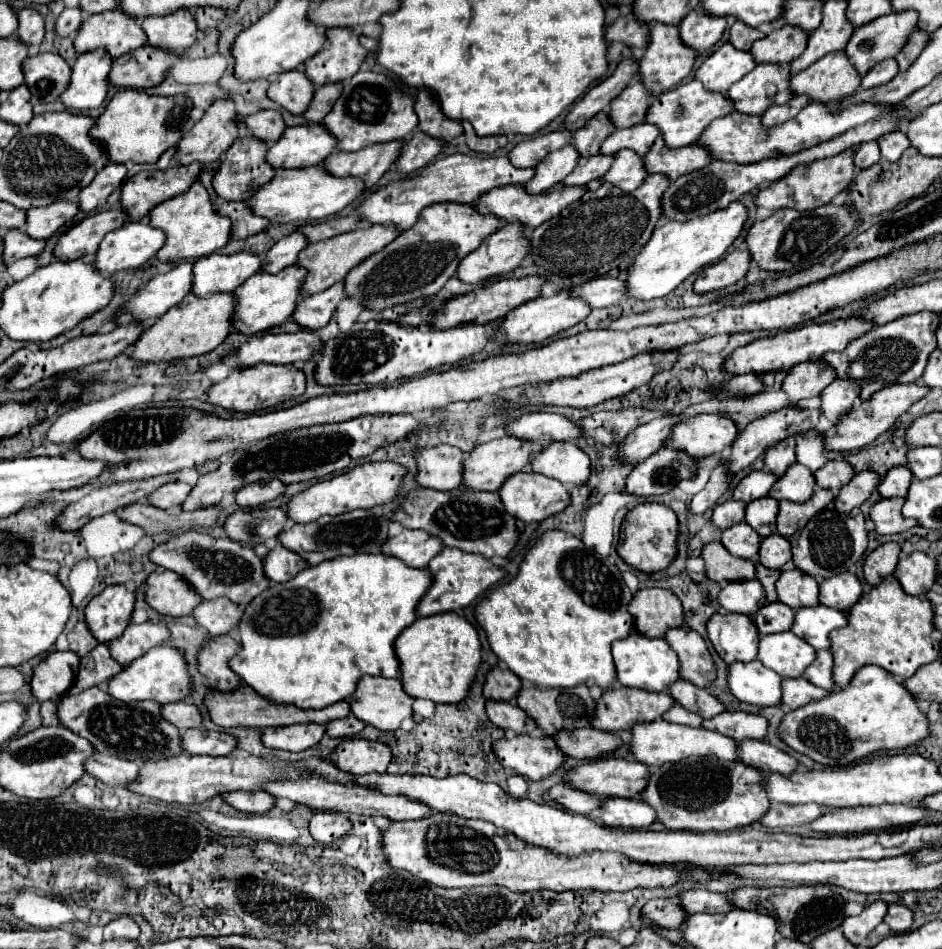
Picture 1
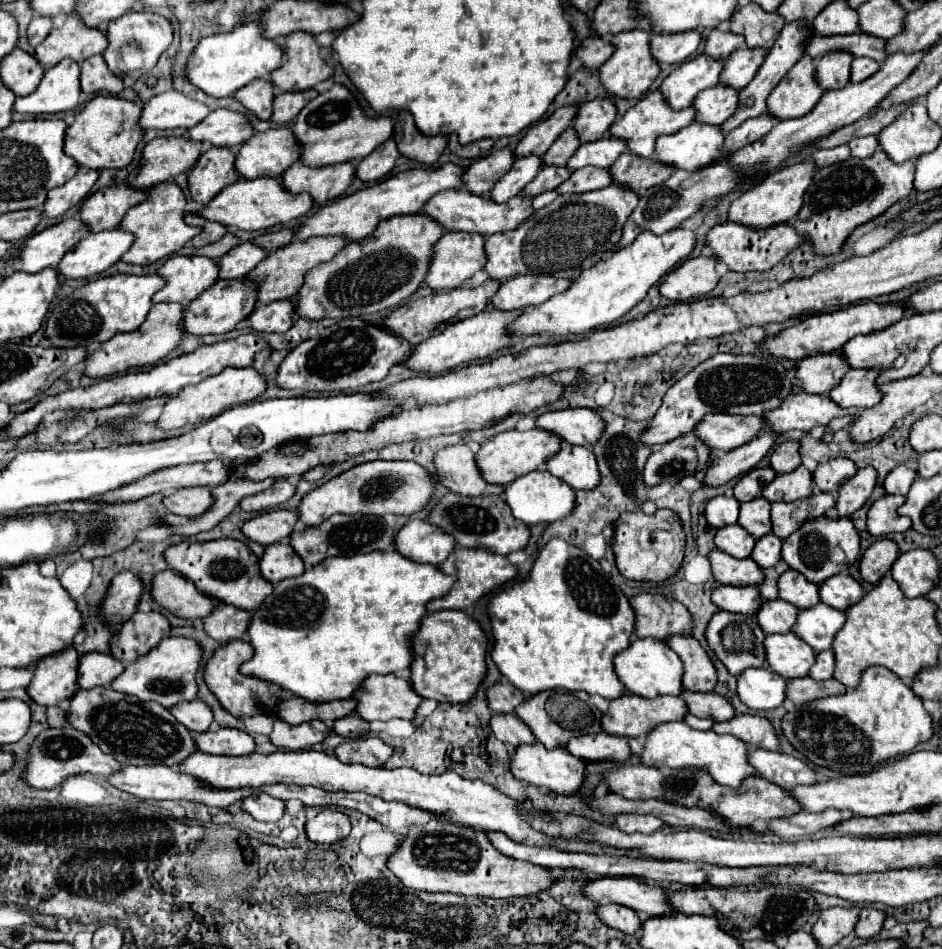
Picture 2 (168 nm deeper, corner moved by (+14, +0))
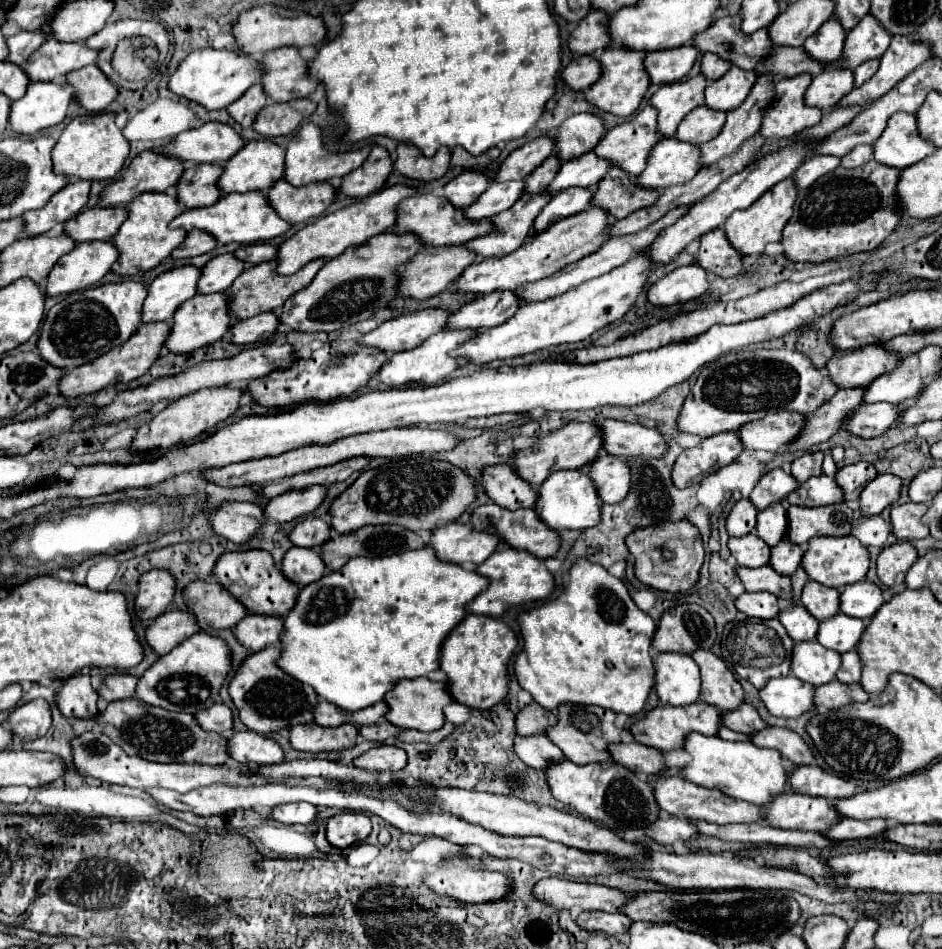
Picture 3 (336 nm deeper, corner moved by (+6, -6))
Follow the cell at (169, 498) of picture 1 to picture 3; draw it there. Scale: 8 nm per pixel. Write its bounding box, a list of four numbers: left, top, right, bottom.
[208,502,264,544]

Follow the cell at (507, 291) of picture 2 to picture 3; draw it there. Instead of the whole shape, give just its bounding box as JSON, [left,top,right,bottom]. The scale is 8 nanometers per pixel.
[448,292,522,330]

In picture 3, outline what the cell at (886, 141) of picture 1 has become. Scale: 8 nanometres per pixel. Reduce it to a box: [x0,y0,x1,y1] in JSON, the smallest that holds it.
[842,144,874,168]

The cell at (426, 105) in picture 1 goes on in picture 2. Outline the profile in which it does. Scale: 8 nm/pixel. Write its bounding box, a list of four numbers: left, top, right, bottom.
[394,112,446,164]

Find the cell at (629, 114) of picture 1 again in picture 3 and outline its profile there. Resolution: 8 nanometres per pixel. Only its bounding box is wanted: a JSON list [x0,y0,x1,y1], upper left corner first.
[556,114,606,160]

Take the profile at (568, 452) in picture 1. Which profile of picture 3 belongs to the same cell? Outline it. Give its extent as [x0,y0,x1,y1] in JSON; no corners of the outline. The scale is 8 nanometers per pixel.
[588,452,630,504]

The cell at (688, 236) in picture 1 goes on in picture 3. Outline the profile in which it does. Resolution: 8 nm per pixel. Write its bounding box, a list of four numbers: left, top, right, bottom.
[454,254,652,364]

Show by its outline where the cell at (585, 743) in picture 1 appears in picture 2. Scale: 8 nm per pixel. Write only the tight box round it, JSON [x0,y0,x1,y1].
[566,732,632,762]

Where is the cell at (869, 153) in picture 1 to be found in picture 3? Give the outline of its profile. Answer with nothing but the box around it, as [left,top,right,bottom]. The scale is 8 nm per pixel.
[794,154,840,188]

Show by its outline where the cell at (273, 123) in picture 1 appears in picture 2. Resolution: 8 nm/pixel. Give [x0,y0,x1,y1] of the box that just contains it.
[188,110,254,148]

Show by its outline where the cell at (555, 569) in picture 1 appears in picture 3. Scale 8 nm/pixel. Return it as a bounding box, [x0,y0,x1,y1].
[514,558,656,716]

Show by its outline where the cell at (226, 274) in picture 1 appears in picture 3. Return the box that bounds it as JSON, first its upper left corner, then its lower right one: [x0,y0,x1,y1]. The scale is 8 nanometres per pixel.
[142,266,202,322]

